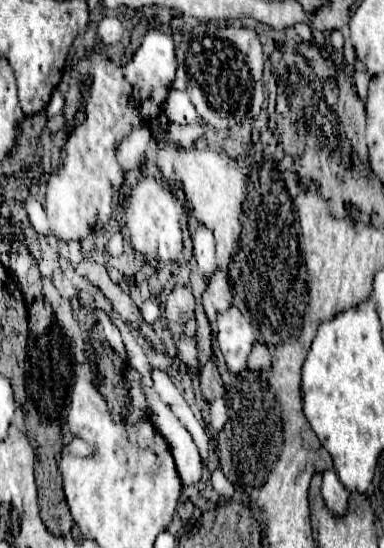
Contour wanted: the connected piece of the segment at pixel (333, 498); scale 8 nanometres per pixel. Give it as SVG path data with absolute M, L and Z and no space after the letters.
M335 470L323 472L323 484L321 484L321 498L325 500L325 506L333 516L341 518L349 510L349 492L339 482Z

